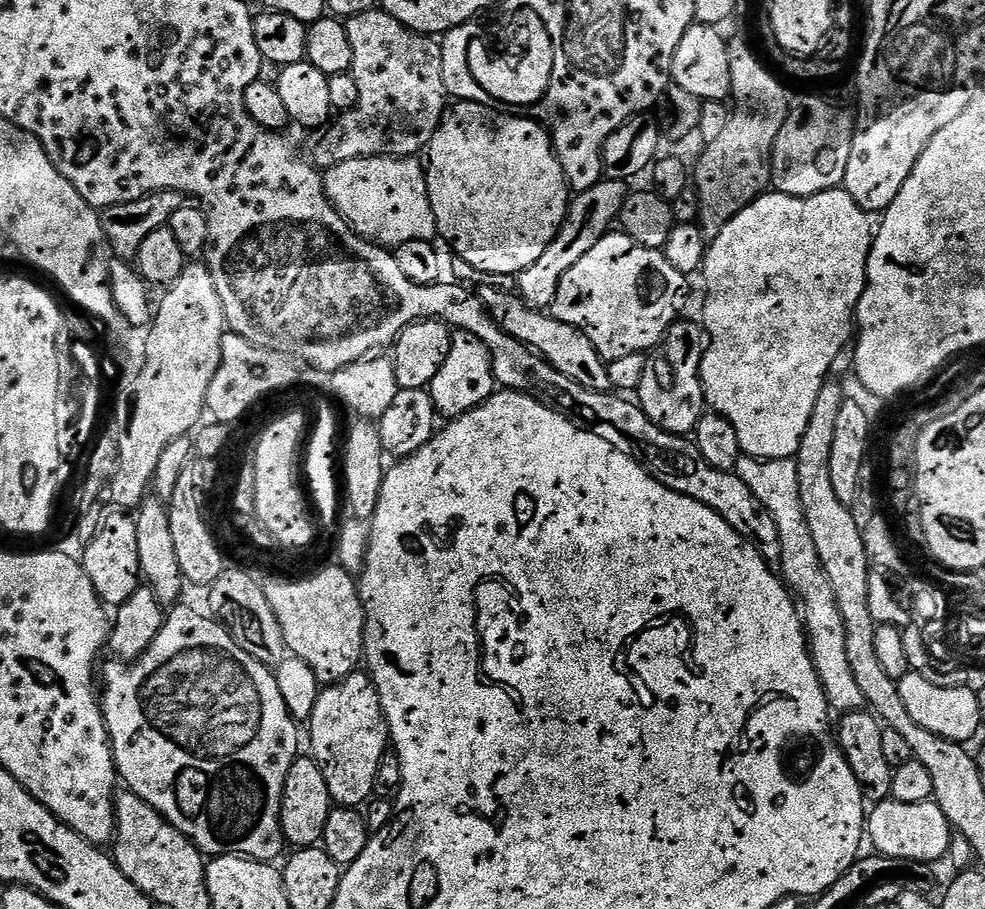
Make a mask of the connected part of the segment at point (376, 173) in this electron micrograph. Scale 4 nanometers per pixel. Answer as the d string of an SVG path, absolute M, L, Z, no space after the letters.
M362 156L359 160L333 163L323 173L324 192L332 207L360 237L374 244L395 246L415 240L435 241L438 233L428 197L425 165L416 158L384 159Z

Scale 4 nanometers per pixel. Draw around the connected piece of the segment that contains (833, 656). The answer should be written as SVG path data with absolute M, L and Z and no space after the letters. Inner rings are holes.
M741 455L734 471L738 478L742 478L742 482L746 482L746 486L750 486L754 498L758 498L758 502L762 502L766 510L770 510L770 518L774 518L774 526L778 526L778 568L784 583L795 593L802 605L802 616L806 621L807 635L810 637L812 661L824 687L829 709L836 714L861 711L865 707L864 695L858 682L854 682L854 673L850 671L850 661L846 656L844 619L838 610L830 578L826 578L826 570L818 558L814 538L810 538L810 526L806 526L802 494L798 494L798 470L795 459L759 460L753 456Z

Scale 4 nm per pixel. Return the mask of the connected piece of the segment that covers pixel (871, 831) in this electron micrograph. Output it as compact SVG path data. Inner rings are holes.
M894 799L877 800L871 805L866 816L866 840L873 844L875 851L881 856L889 856L895 860L908 860L912 864L935 865L935 860L943 861L948 855L948 847L952 841L954 829L949 824L946 814L936 805L935 799L926 802L898 802Z

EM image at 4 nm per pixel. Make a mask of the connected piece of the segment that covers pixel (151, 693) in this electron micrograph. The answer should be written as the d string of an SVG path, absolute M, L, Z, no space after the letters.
M173 607L165 615L162 630L158 630L158 638L154 638L154 642L150 642L150 646L137 660L128 663L116 662L113 668L108 668L105 672L103 669L104 724L108 728L108 737L112 743L112 753L119 779L127 791L133 792L135 796L145 800L169 824L174 825L185 838L191 840L205 857L243 856L249 860L279 861L281 859L280 851L286 848L284 831L280 825L282 794L292 764L302 752L300 732L296 729L299 728L297 721L293 720L291 714L286 710L286 702L282 702L282 693L278 690L276 673L269 665L246 654L246 650L242 650L242 646L238 646L236 639L219 620L208 614L203 616L202 613L195 612L192 608L180 607Z

